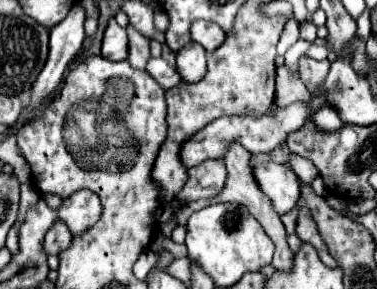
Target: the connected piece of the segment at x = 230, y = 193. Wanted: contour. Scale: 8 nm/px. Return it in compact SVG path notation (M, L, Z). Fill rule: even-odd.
M231 143L227 147L227 153L221 157L223 163L225 163L225 169L227 169L227 183L223 187L223 191L217 195L217 197L211 197L207 200L197 200L183 205L176 213L173 214L173 218L177 221L178 225L186 225L189 217L196 211L199 211L207 205L214 203L225 203L225 201L233 201L233 203L241 203L247 207L247 211L261 223L261 227L265 229L265 233L271 237L271 241L275 243L275 255L273 255L273 267L275 269L291 269L291 249L287 247L287 233L285 233L285 227L279 219L279 215L275 213L271 201L267 201L267 197L261 193L261 189L257 187L255 179L253 179L253 171L251 171L251 165L249 165L249 157L251 153L239 145L239 143Z

